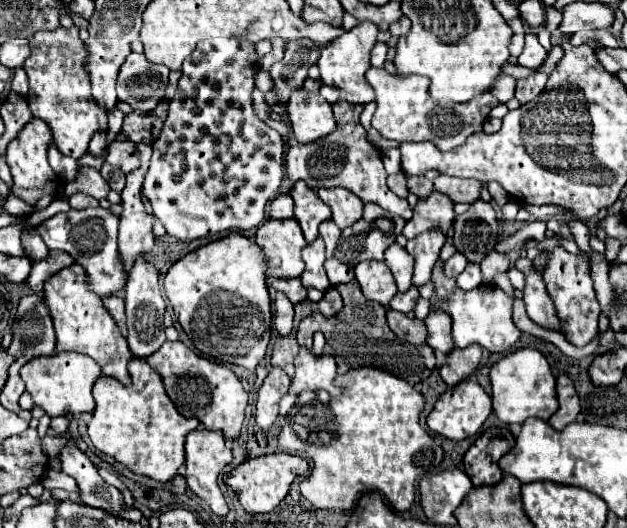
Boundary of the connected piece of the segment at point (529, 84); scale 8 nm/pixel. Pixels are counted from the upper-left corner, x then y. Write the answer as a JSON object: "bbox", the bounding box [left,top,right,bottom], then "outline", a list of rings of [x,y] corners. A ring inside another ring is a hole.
{"bbox":[516,72,548,104],"outline":[[[532,72],[528,78],[518,80],[516,98],[520,100],[520,104],[526,104],[526,102],[534,100],[536,96],[540,96],[546,88],[546,80],[548,80],[548,76],[544,72]]]}

